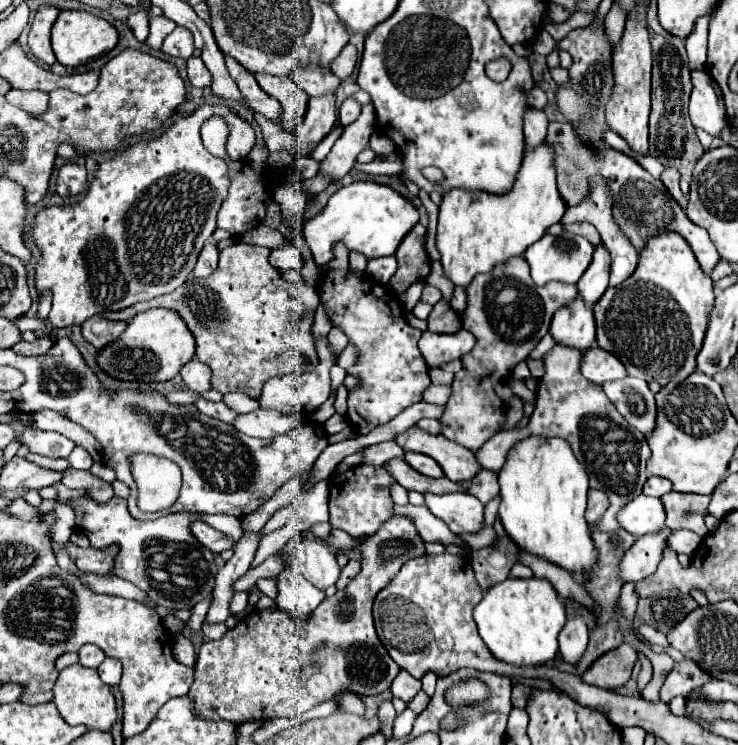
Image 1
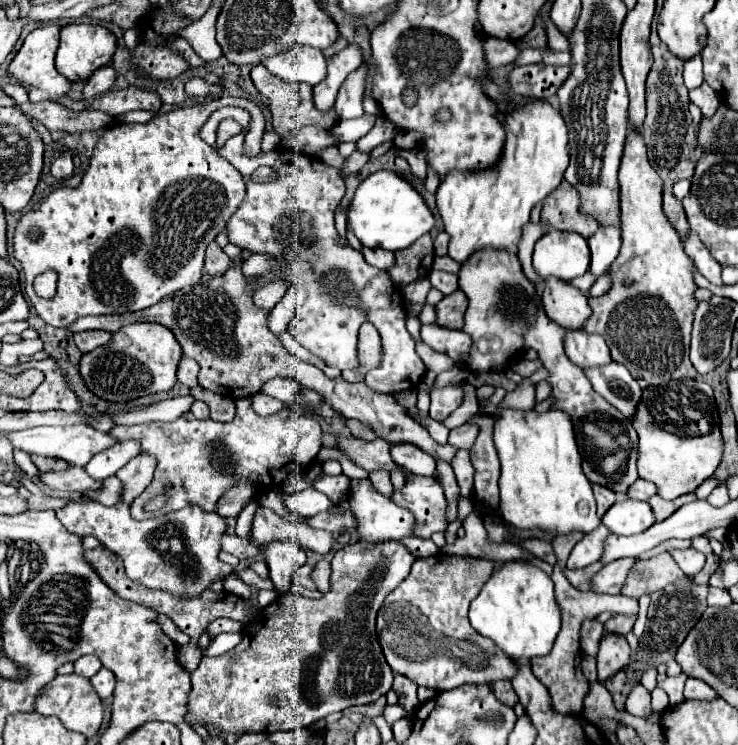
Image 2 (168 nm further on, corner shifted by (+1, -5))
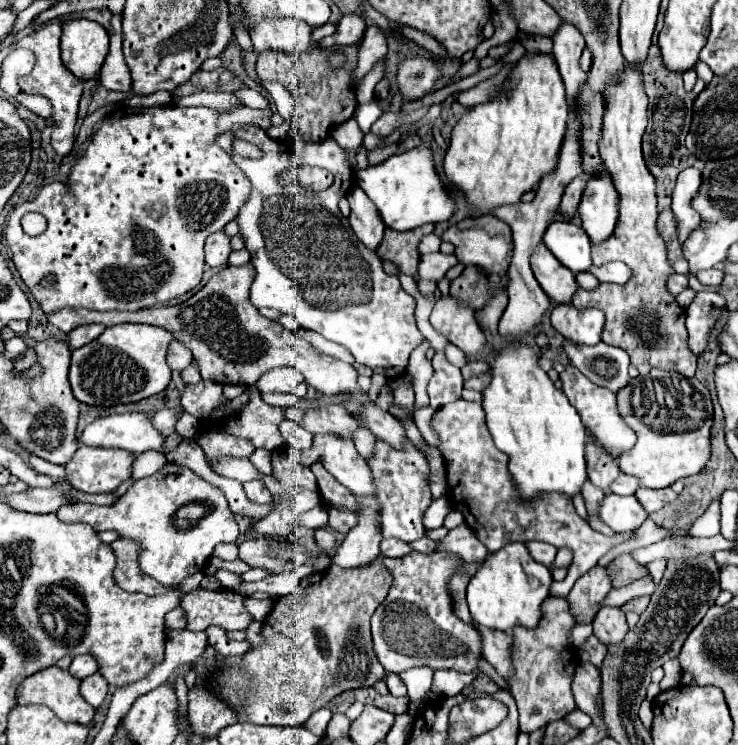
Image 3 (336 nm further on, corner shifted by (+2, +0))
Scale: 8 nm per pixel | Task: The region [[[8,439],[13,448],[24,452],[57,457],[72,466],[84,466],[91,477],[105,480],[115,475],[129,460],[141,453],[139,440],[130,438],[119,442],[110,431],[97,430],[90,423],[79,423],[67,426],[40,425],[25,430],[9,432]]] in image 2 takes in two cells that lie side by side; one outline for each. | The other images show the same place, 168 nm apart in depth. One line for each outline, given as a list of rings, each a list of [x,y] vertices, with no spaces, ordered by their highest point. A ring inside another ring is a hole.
[[[79,423],[67,426],[40,425],[25,430],[9,432],[8,439],[13,448],[18,448],[24,452],[57,457],[65,460],[72,466],[86,466],[93,456],[99,454],[107,448],[112,448],[118,444],[117,437],[113,437],[110,431],[97,430],[90,423]]]
[[[130,438],[123,442],[114,444],[112,448],[107,448],[99,454],[93,456],[85,466],[87,473],[98,480],[105,480],[111,475],[115,475],[120,468],[123,468],[129,460],[141,453],[141,443],[139,440]]]

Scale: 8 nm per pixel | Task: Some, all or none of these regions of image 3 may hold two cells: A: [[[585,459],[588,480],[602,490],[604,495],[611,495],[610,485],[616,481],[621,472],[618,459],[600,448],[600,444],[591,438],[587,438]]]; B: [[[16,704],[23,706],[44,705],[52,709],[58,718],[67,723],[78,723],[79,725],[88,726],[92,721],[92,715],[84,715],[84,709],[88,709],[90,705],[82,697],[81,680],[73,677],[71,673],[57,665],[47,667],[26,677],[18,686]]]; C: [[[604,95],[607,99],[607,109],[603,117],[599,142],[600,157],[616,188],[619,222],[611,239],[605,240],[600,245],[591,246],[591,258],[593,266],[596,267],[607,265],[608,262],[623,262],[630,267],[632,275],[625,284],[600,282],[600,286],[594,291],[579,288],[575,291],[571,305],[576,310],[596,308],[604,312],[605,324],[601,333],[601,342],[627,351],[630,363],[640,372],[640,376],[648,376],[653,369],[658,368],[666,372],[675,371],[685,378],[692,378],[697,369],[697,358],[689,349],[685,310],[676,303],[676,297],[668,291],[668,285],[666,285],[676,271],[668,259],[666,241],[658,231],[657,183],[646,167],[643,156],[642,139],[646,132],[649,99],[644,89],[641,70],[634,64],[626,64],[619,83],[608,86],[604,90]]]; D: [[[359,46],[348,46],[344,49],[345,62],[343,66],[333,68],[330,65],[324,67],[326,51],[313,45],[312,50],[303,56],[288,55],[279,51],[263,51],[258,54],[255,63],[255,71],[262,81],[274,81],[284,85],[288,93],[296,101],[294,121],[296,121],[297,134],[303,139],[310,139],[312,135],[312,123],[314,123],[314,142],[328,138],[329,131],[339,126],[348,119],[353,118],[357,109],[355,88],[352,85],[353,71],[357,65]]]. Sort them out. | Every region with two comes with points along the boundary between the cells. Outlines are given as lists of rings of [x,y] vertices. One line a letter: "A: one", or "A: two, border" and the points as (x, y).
A: one
B: one
C: one
D: one

